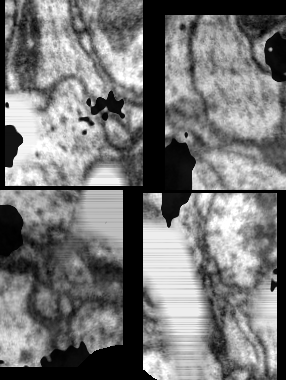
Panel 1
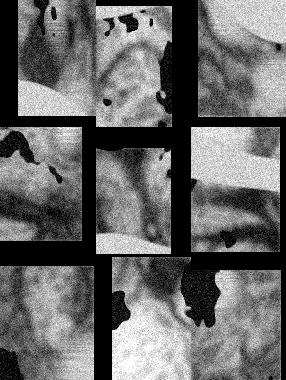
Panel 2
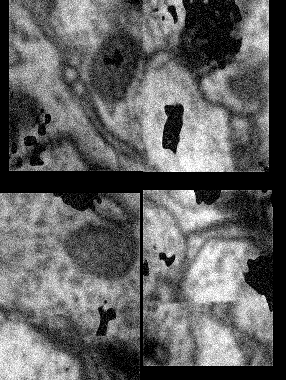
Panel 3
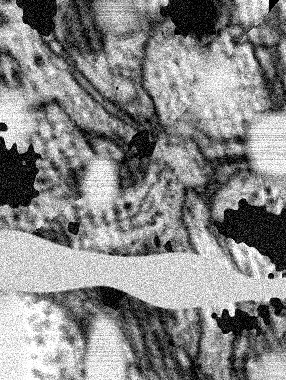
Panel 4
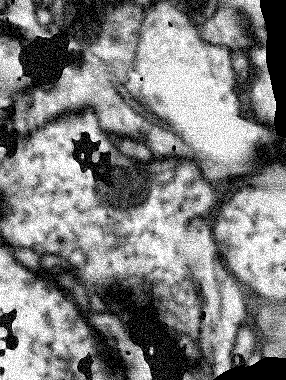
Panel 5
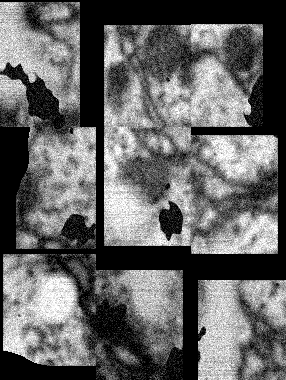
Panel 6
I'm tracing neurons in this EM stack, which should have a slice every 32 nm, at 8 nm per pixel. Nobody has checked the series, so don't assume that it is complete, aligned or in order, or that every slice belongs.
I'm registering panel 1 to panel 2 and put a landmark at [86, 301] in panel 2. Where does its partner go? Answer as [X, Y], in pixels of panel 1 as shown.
[271, 234]

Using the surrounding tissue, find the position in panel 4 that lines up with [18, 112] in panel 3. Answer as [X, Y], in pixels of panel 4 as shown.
[1, 75]

